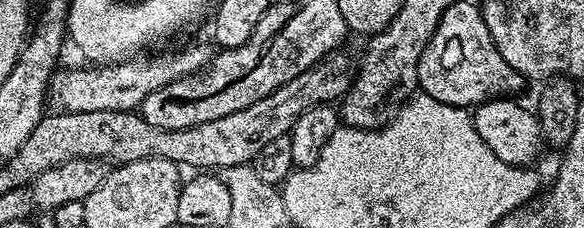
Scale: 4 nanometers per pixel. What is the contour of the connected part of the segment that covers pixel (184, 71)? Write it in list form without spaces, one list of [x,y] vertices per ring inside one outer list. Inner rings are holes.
[[[186,46],[183,50],[178,50],[174,55],[170,54],[162,54],[159,58],[154,58],[151,62],[134,62],[138,60],[123,60],[120,62],[116,62],[113,64],[98,64],[93,68],[86,68],[90,70],[62,70],[59,69],[57,73],[55,73],[54,77],[50,79],[50,88],[48,91],[48,98],[51,103],[55,102],[57,109],[59,111],[65,112],[67,114],[75,114],[76,112],[108,112],[109,110],[128,110],[131,112],[137,111],[139,107],[141,107],[142,102],[148,96],[152,96],[152,92],[156,92],[160,88],[164,88],[168,84],[172,84],[173,82],[181,82],[183,80],[189,79],[190,74],[194,74],[197,70],[202,70],[206,65],[210,62],[210,50],[206,46]]]

